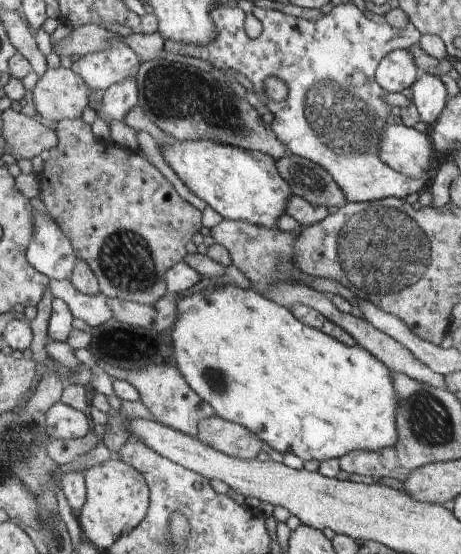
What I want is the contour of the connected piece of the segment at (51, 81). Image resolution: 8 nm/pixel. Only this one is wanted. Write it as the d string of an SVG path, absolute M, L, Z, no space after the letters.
M48 68L32 90L37 113L46 119L78 119L88 105L88 87L72 68Z

